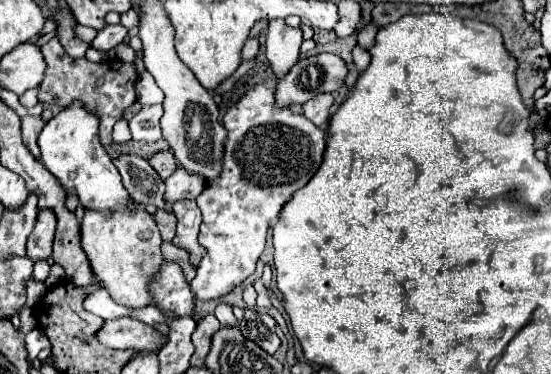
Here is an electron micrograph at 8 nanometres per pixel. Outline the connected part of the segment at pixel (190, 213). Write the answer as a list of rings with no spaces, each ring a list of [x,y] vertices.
[[[177,201],[177,205],[173,205],[173,213],[177,217],[177,235],[173,245],[185,249],[189,253],[189,263],[197,267],[205,255],[205,247],[201,247],[197,241],[201,211],[195,201]]]

